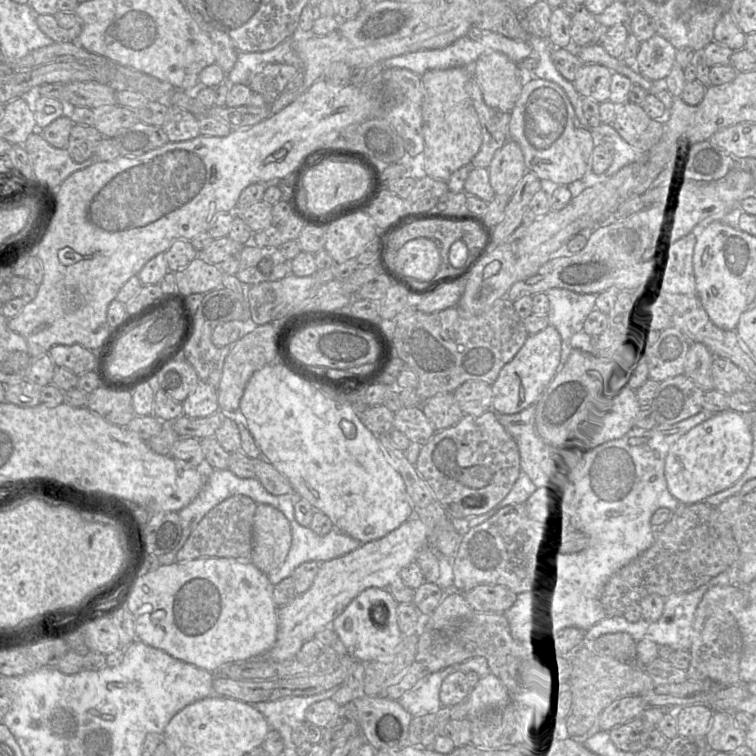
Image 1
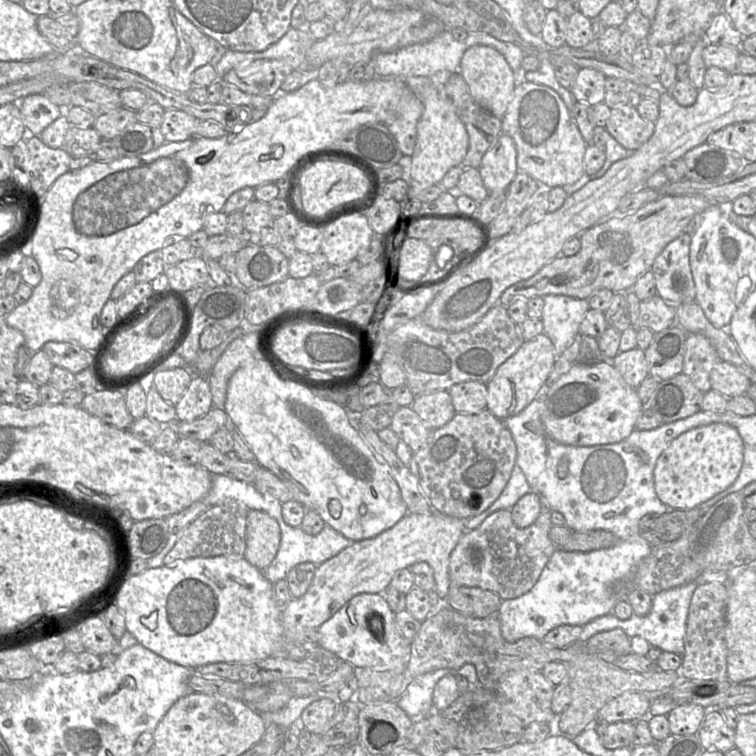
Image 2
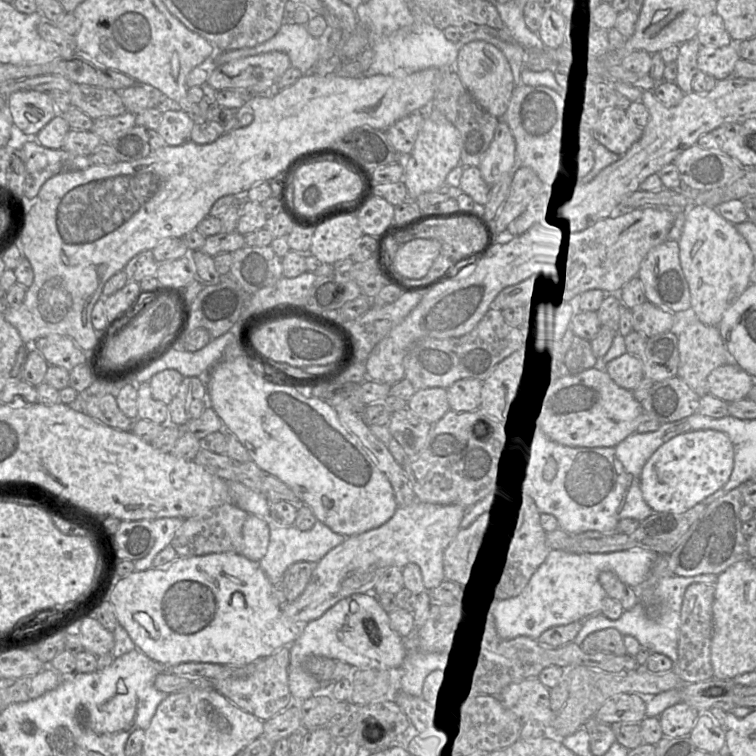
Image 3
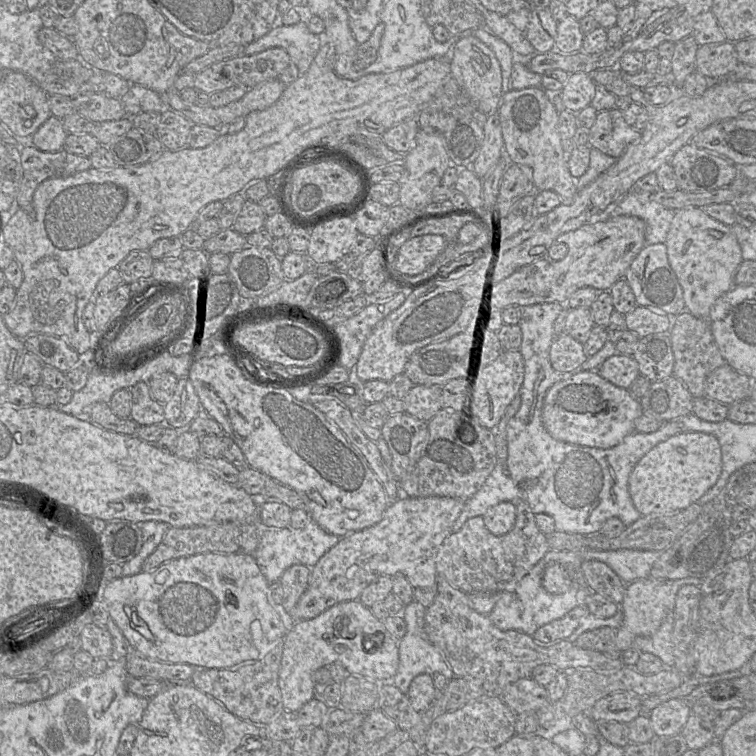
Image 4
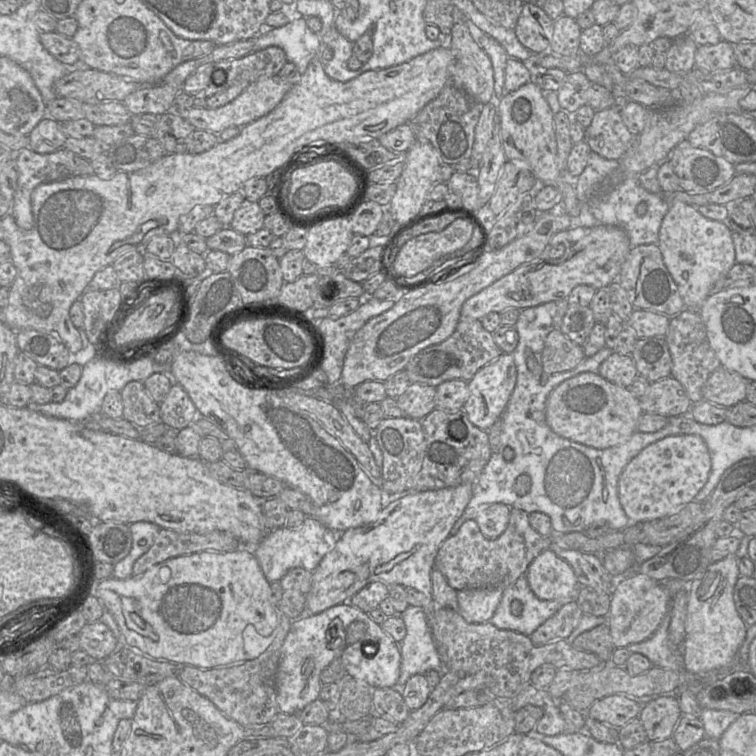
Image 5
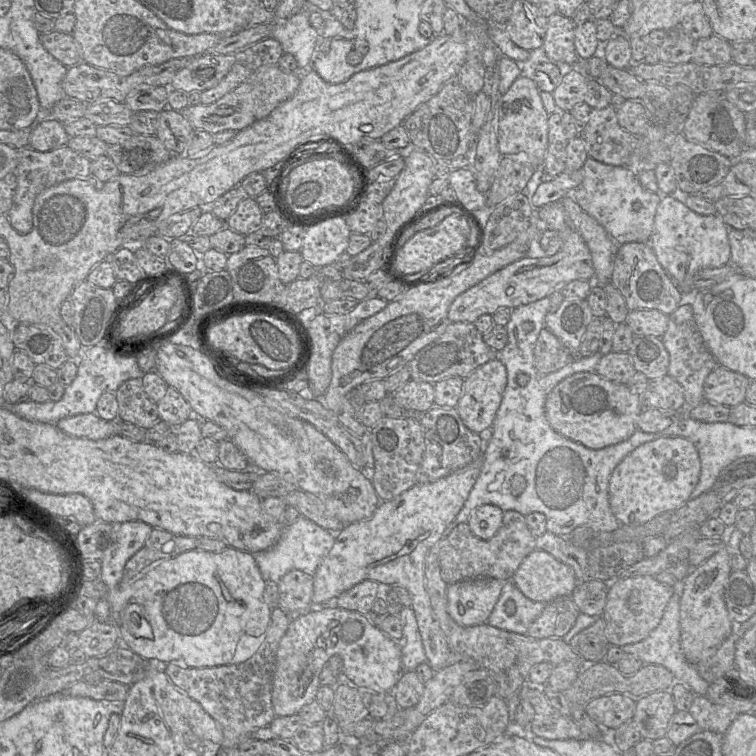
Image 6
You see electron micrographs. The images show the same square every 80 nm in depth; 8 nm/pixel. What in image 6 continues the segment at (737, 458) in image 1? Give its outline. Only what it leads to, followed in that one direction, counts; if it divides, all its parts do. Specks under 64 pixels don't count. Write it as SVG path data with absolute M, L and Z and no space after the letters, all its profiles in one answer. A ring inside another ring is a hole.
M662 437L646 442L627 455L614 469L608 486L610 508L621 525L642 525L684 505L701 472L695 445L683 437Z

